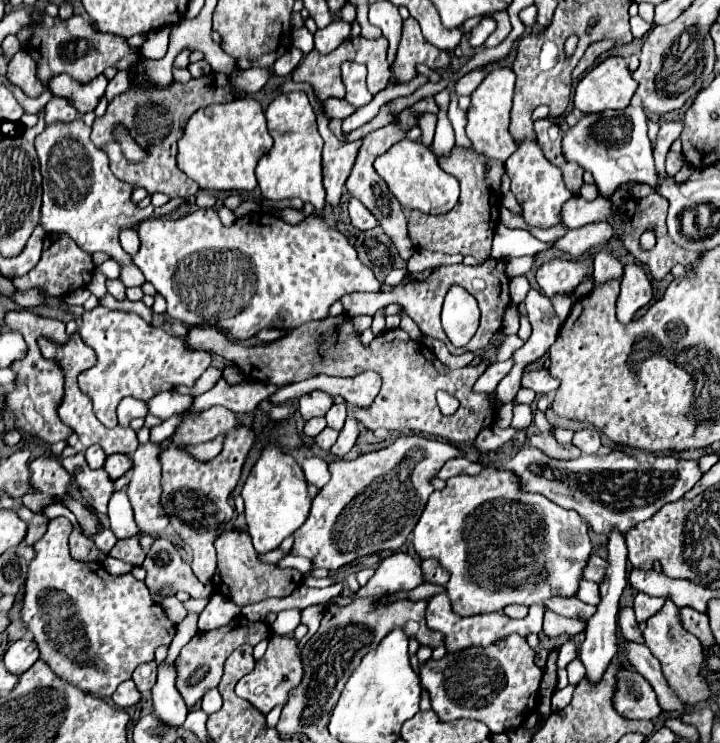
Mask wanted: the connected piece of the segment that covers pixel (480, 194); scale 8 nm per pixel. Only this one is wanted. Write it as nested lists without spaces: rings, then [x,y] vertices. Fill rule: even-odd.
[[[454,146],[448,156],[438,158],[440,168],[460,180],[460,200],[458,204],[440,216],[428,216],[420,210],[412,210],[408,218],[408,232],[410,240],[418,248],[426,248],[432,252],[444,254],[462,254],[474,256],[478,260],[486,260],[492,250],[492,236],[498,226],[498,212],[500,212],[500,180],[504,174],[504,164],[500,160],[492,160],[476,152],[474,148],[458,148]]]

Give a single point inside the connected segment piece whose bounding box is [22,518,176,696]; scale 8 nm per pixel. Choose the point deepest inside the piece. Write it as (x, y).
(73, 608)

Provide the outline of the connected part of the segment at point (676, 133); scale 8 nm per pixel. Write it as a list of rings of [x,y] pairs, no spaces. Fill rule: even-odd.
[[[666,122],[666,124],[662,124],[662,126],[660,126],[658,142],[656,142],[656,150],[654,150],[656,170],[660,172],[660,176],[666,176],[666,172],[664,172],[664,158],[666,158],[666,152],[670,150],[672,142],[680,138],[682,128],[684,128],[684,124],[682,124],[682,122]]]

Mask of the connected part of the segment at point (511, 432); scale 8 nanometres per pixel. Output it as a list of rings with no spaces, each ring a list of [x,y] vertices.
[[[498,426],[486,428],[476,438],[476,448],[480,448],[482,452],[490,452],[490,450],[496,450],[498,446],[502,446],[506,440],[518,440],[520,444],[524,444],[526,442],[526,430],[514,430],[514,428],[500,430]]]

